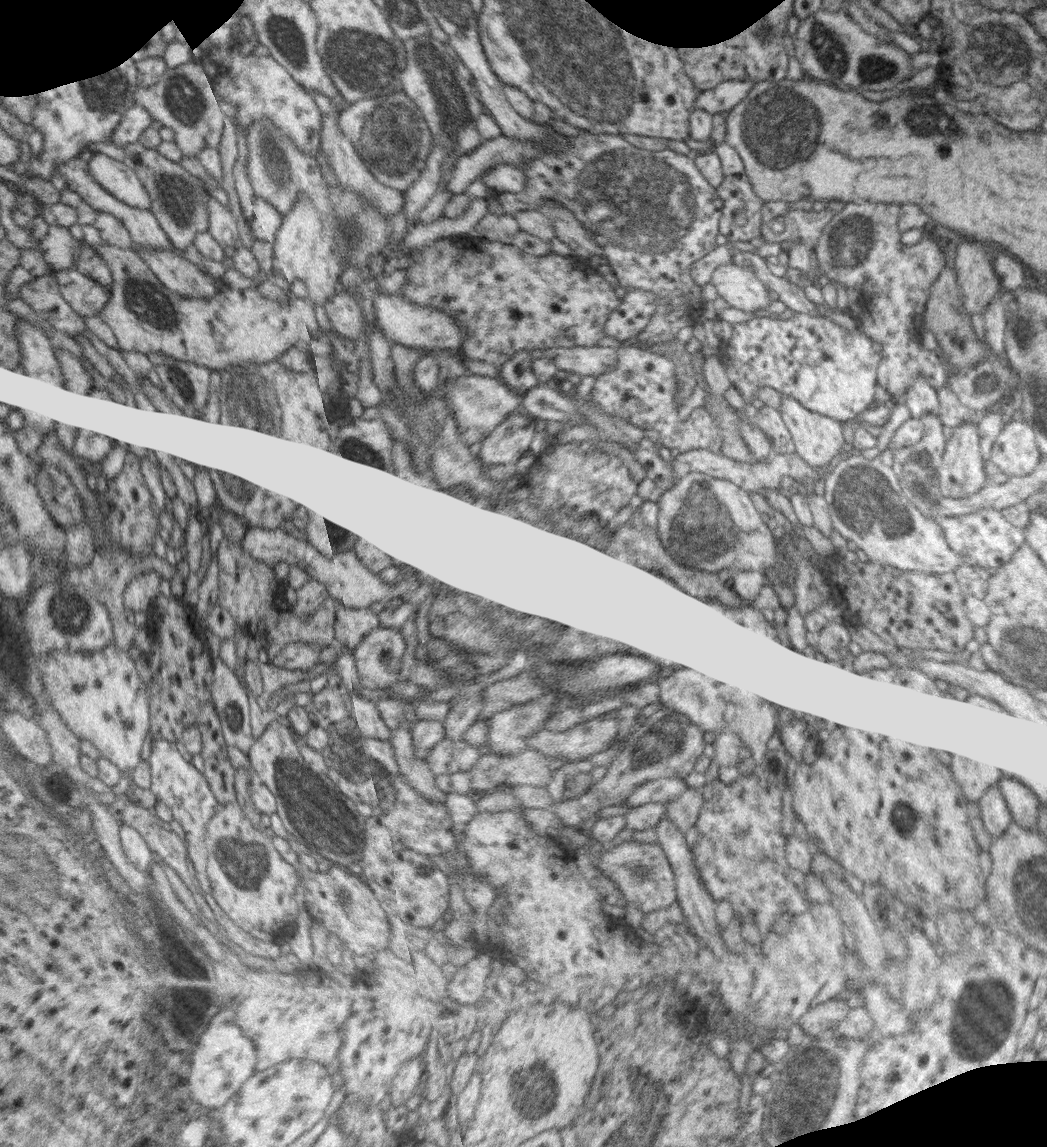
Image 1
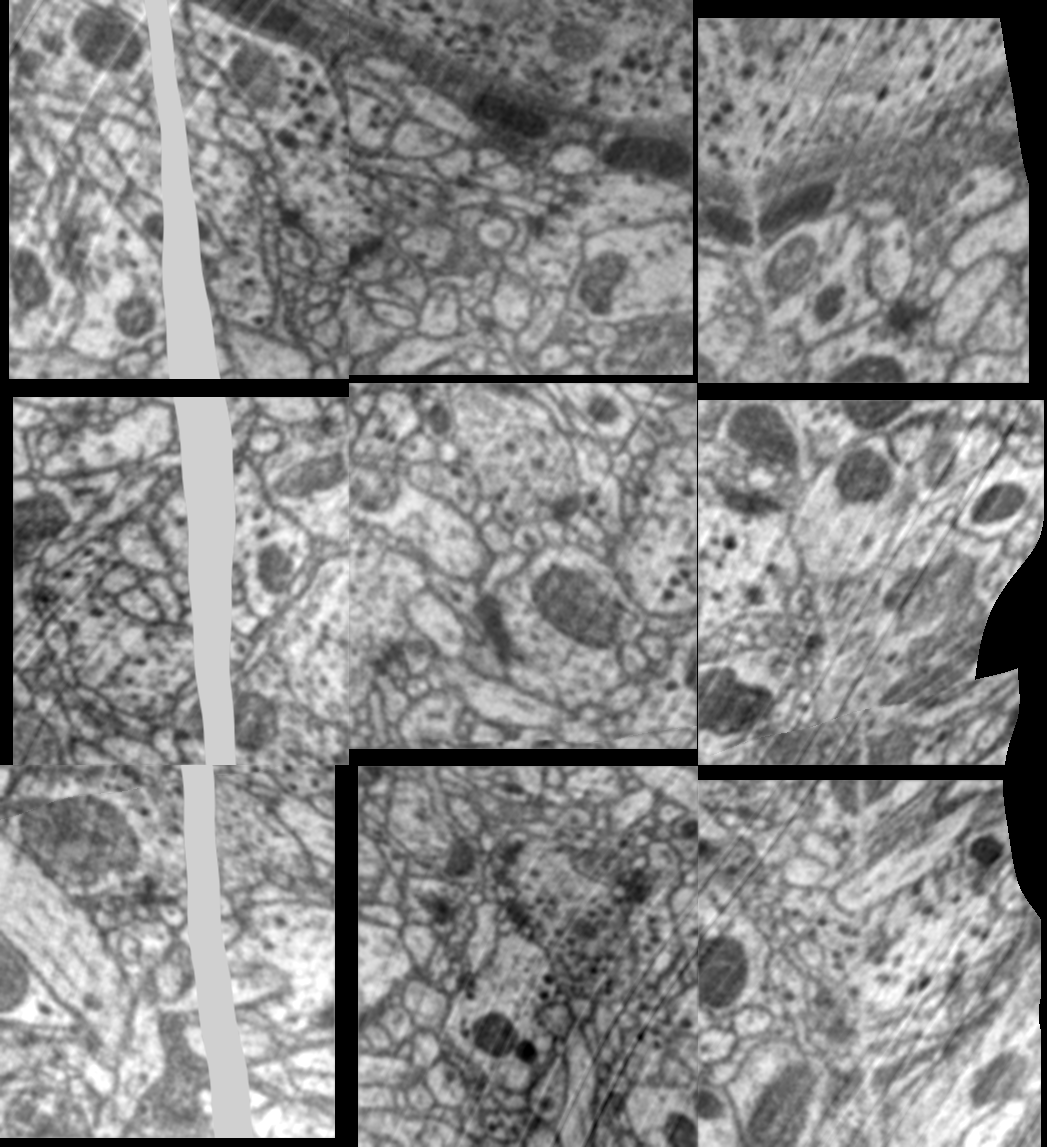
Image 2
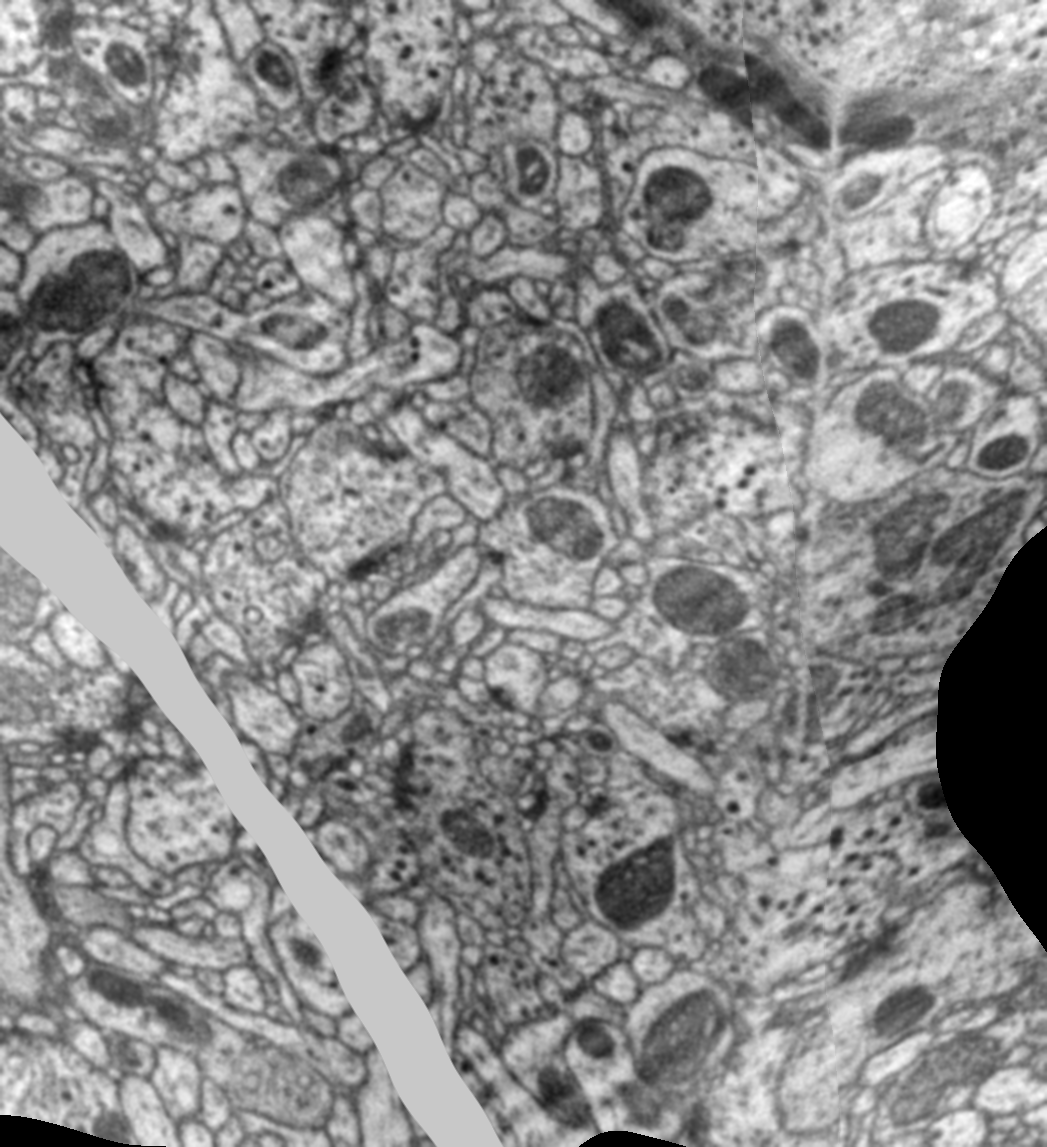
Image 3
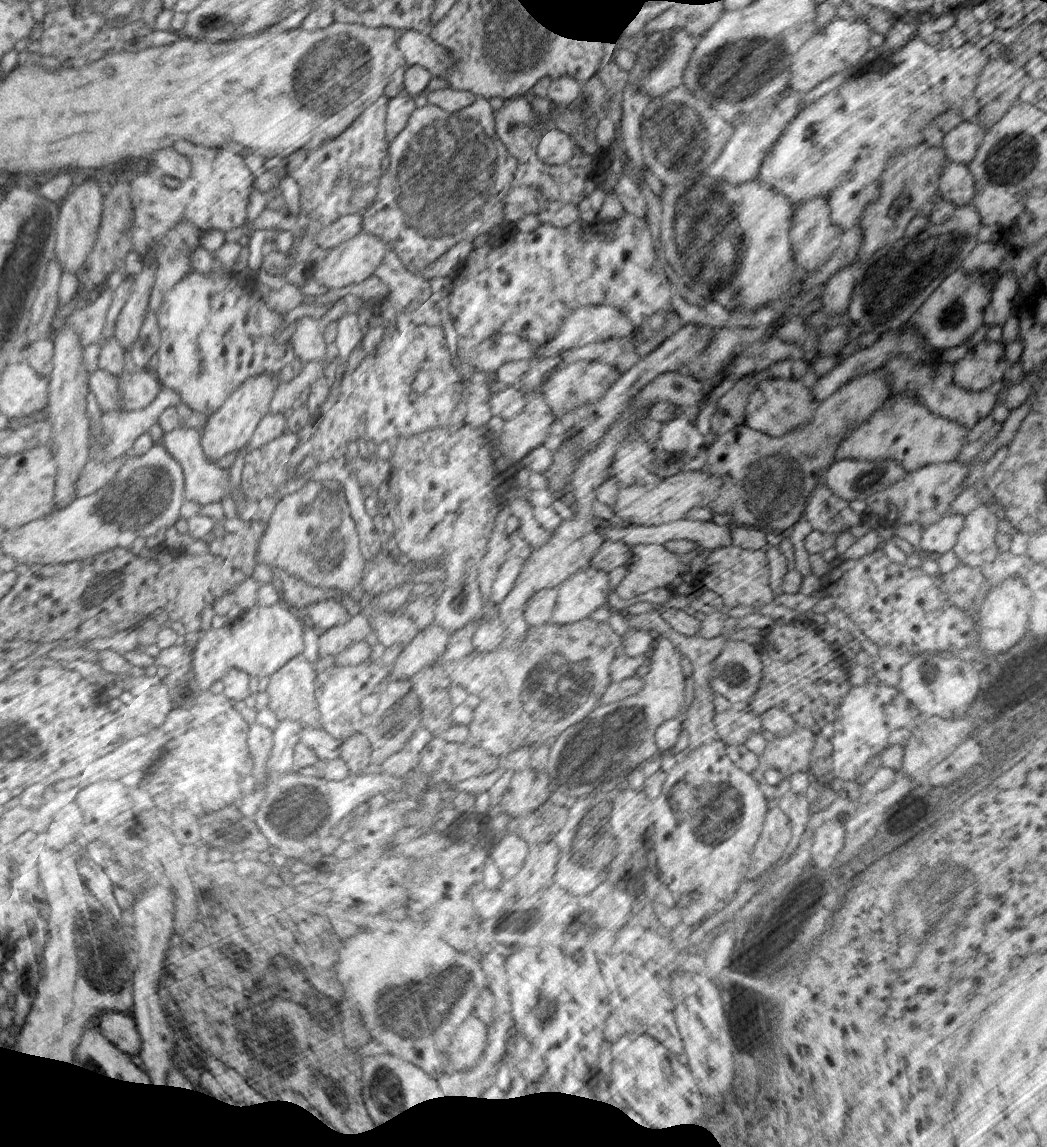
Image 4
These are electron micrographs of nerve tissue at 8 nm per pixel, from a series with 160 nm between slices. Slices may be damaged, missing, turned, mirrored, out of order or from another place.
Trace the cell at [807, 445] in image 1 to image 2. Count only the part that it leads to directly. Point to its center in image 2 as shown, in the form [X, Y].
[154, 831]

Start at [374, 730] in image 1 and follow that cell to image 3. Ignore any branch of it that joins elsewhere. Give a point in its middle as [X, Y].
[426, 353]

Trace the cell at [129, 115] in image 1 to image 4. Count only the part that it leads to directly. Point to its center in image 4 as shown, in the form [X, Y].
[956, 183]

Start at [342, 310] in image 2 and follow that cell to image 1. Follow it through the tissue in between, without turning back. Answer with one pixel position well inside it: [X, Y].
[255, 599]

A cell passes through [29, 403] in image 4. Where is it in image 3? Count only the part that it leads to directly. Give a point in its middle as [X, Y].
[244, 991]

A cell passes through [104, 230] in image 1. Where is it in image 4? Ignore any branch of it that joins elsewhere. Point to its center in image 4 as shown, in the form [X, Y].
[955, 311]

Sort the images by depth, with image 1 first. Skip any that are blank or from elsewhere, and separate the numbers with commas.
1, 4, 3, 2

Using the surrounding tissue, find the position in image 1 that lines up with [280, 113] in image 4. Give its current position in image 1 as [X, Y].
[819, 163]

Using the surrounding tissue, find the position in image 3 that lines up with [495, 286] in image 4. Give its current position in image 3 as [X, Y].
[176, 489]

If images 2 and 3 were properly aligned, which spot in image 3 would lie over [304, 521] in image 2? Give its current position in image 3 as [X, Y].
[305, 373]

